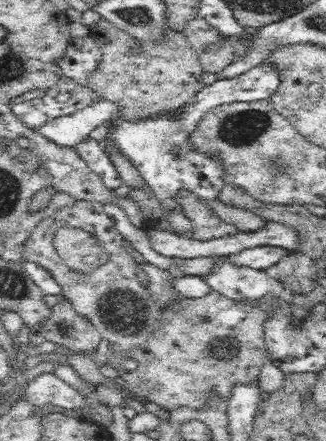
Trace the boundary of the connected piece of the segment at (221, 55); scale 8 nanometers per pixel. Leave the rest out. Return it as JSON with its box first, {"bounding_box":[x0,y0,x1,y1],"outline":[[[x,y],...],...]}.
{"bounding_box":[198,26,262,74],"outline":[[[241,26],[237,35],[225,35],[218,32],[217,37],[198,50],[203,71],[217,74],[230,64],[245,60],[250,50],[258,44],[262,27]]]}

